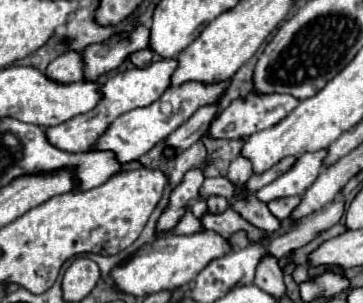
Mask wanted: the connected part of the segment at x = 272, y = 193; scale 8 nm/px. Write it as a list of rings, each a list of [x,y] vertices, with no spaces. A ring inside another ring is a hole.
[[[324,148],[324,150],[318,150],[318,152],[306,152],[306,154],[298,156],[294,166],[288,172],[278,176],[268,186],[260,188],[256,192],[256,196],[262,202],[270,202],[270,200],[282,198],[282,196],[300,196],[300,194],[304,194],[314,184],[314,180],[318,178],[326,154],[328,154],[328,150]]]

